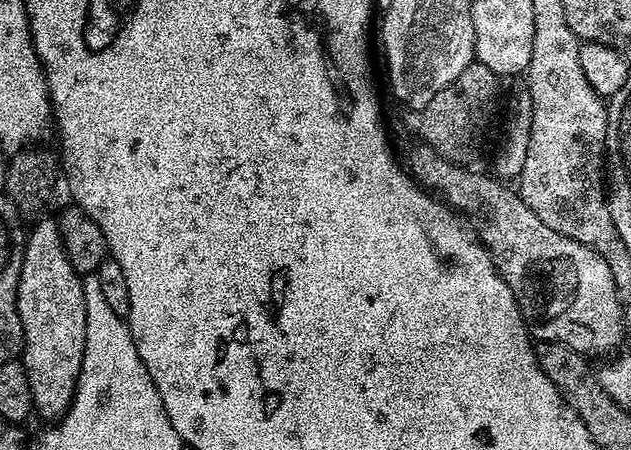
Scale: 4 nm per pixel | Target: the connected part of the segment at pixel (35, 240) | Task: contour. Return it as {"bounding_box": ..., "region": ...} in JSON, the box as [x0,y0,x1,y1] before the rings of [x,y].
{"bounding_box":[16,218,90,422],"region":[[[40,218],[31,225],[26,236],[22,274],[18,278],[16,305],[18,318],[22,322],[24,346],[22,363],[26,378],[30,378],[30,394],[35,415],[45,416],[48,422],[55,422],[67,412],[76,393],[78,374],[82,370],[82,354],[86,346],[86,326],[90,323],[88,300],[84,297],[84,284],[81,273],[74,270],[70,258],[64,249],[59,223],[55,219]]]}

